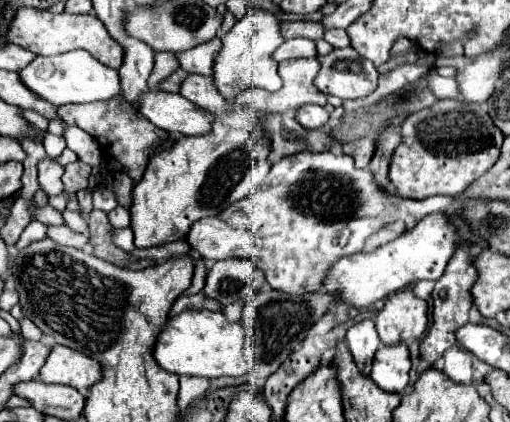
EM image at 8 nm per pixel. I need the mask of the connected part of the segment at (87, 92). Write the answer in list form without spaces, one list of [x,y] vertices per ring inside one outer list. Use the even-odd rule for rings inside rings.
[[[75,49],[55,57],[37,57],[35,63],[31,63],[31,67],[25,67],[23,71],[19,71],[19,77],[23,77],[23,85],[29,91],[35,91],[39,99],[51,105],[107,101],[121,91],[117,71],[99,63],[83,49]]]

